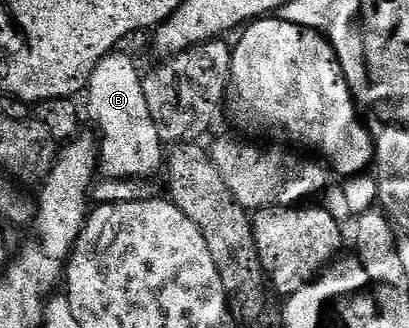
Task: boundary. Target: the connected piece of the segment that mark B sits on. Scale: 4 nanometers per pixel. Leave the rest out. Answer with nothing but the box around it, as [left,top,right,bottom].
[86,53,166,179]

